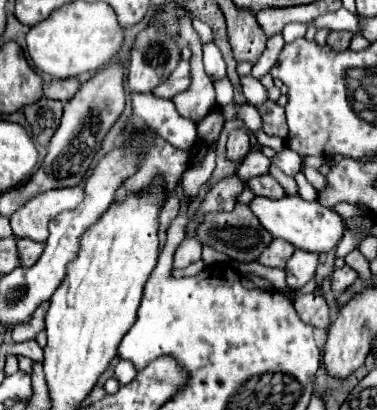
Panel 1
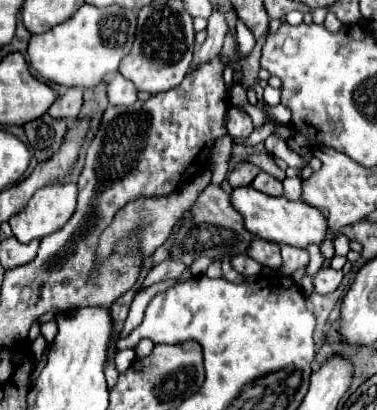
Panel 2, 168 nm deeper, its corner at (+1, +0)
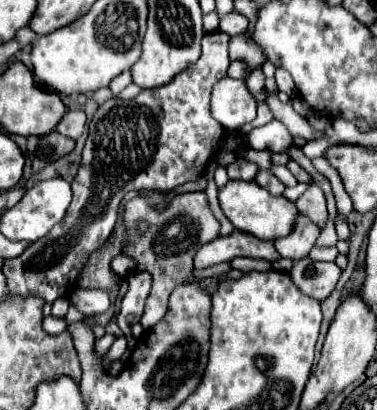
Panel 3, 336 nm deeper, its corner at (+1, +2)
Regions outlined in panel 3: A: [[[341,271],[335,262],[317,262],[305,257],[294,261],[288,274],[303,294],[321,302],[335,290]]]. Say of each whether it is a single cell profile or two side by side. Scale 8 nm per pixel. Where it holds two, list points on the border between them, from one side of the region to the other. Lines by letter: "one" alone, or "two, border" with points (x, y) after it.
A: one

